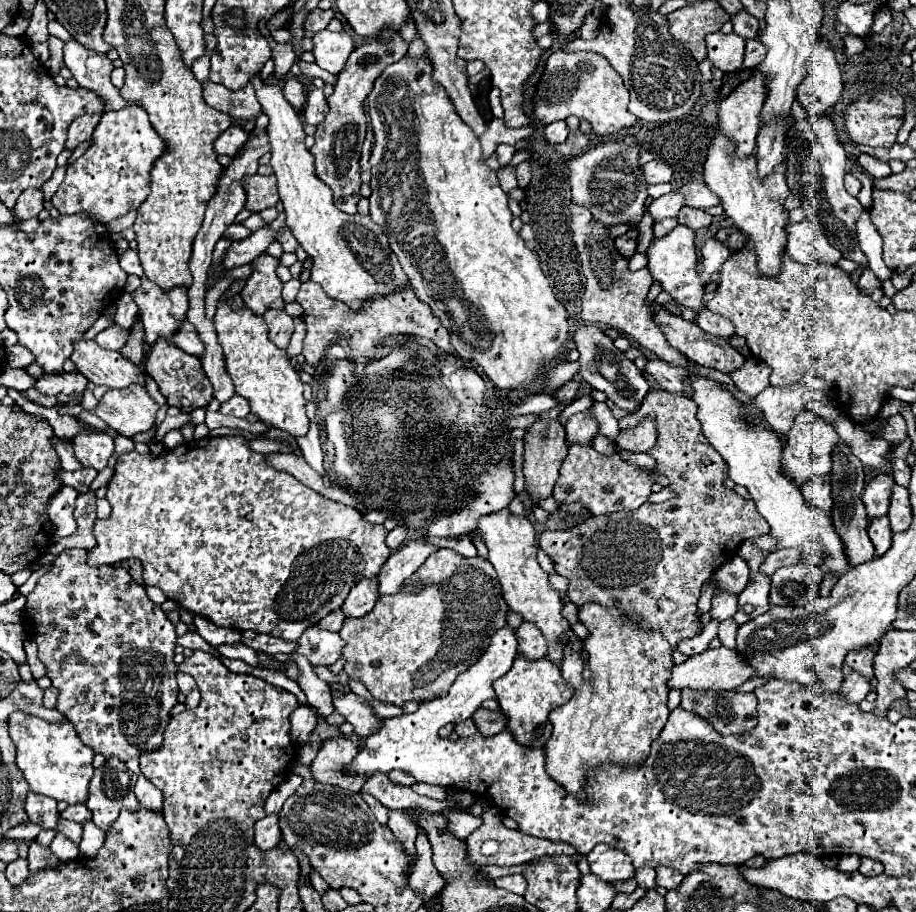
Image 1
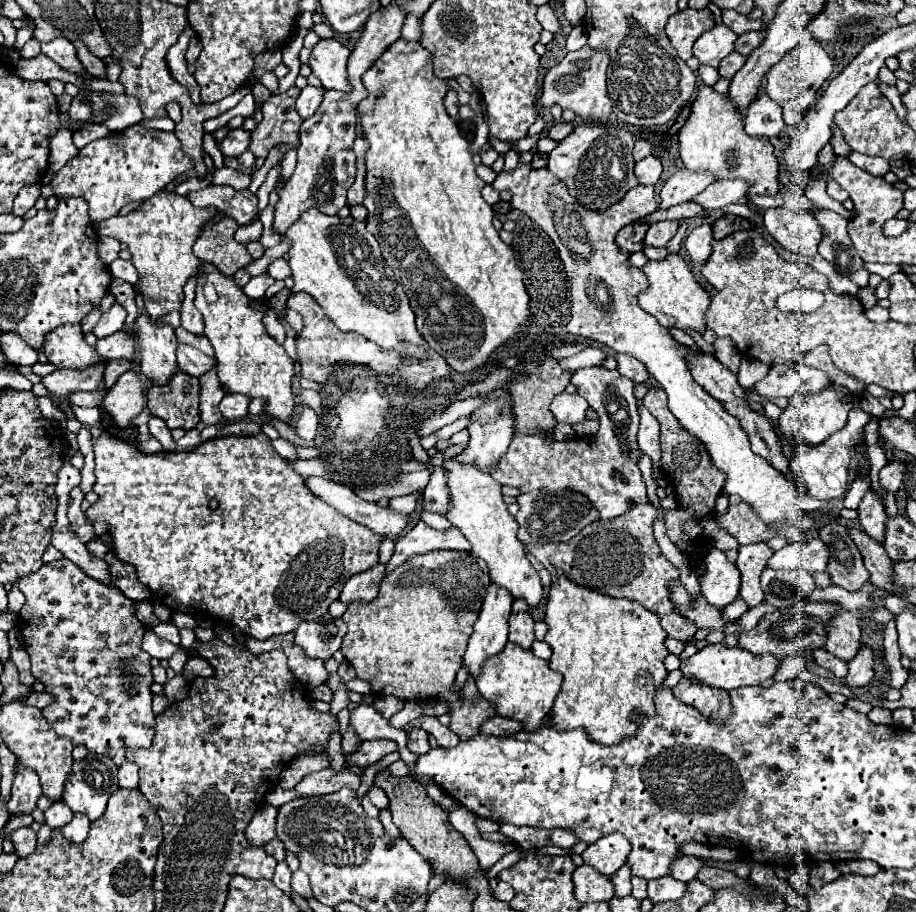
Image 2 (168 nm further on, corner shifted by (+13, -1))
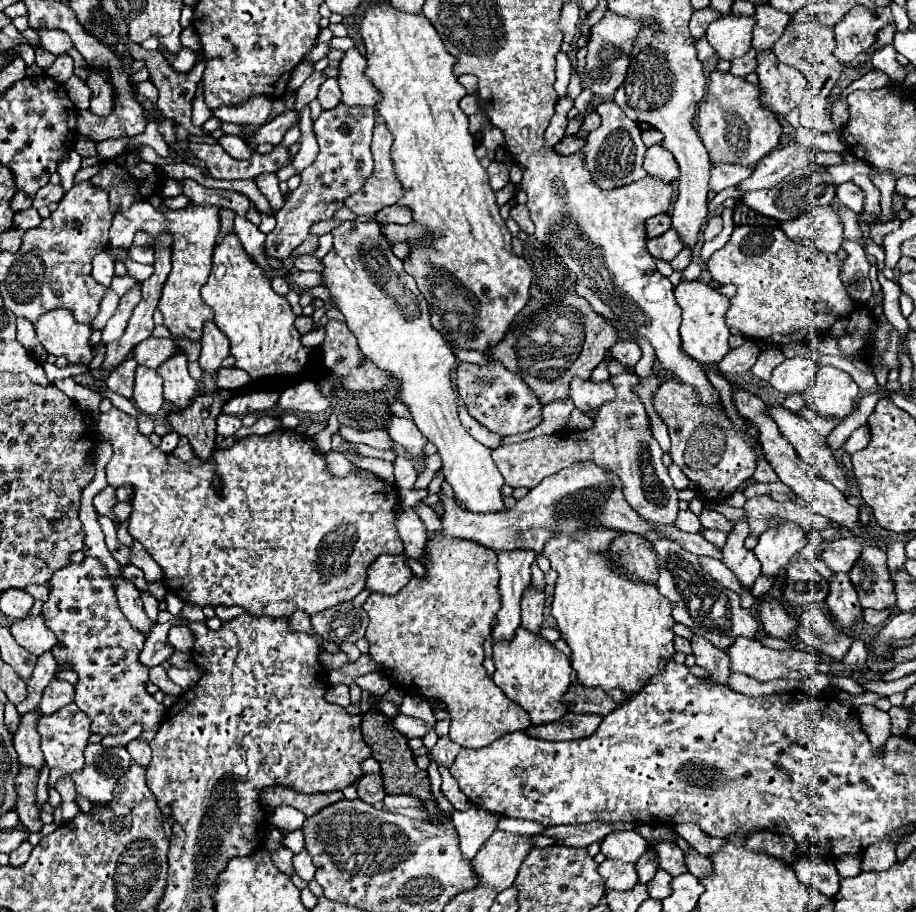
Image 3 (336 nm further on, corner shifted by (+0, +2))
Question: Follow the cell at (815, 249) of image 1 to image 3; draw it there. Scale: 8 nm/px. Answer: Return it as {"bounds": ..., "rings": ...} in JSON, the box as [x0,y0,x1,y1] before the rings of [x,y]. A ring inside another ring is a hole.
{"bounds":[783,204,843,252],"rings":[[[833,204],[819,206],[797,220],[783,222],[783,232],[797,244],[811,244],[821,252],[837,252],[843,244],[843,224]]]}

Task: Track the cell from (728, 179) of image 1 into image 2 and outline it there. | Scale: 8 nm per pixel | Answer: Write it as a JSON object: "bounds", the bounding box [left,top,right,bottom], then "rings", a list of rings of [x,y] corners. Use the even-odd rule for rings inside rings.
{"bounds":[680,85,778,213],"rings":[[[708,85],[700,87],[698,97],[692,103],[692,113],[680,129],[680,157],[688,171],[708,171],[716,175],[716,179],[742,179],[750,183],[744,203],[754,213],[764,213],[752,203],[754,195],[778,193],[778,159],[774,157],[774,147],[768,139],[748,137],[742,115],[728,95],[718,95]]]}

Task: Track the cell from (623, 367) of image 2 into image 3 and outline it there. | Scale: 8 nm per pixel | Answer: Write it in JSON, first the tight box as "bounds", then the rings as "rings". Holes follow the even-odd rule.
{"bounds":[611,340,641,370],"rings":[[[619,340],[613,348],[611,348],[611,356],[615,360],[619,360],[621,364],[625,364],[629,370],[635,368],[635,364],[641,358],[641,348],[637,342],[633,340]]]}

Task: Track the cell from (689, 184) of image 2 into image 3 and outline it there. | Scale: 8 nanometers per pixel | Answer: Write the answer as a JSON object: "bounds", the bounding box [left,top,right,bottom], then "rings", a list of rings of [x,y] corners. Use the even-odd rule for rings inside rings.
{"bounds":[709,164,755,192],"rings":[[[715,164],[711,170],[711,180],[709,180],[709,190],[721,192],[729,186],[741,184],[741,180],[749,178],[755,168],[745,168],[741,164]]]}

